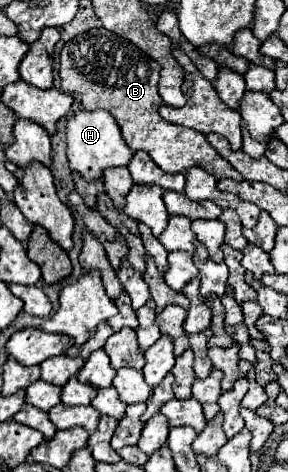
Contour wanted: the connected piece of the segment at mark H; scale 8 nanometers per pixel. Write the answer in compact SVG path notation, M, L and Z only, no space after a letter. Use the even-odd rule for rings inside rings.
M80 110L80 112L76 112L72 118L68 118L66 134L68 134L70 168L74 172L82 174L86 180L100 180L102 172L106 168L128 166L132 156L134 156L134 152L122 140L122 134L120 134L116 120L106 110L94 110L94 112Z

